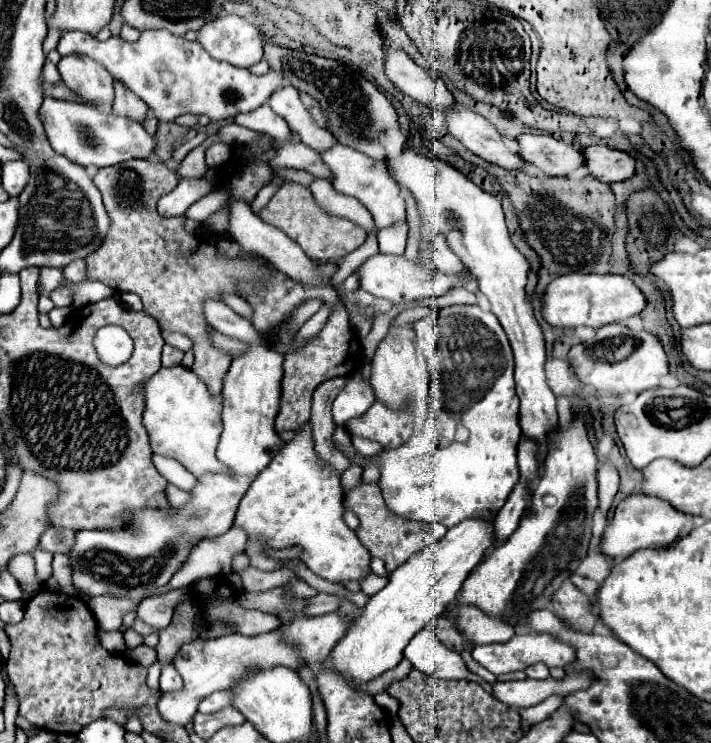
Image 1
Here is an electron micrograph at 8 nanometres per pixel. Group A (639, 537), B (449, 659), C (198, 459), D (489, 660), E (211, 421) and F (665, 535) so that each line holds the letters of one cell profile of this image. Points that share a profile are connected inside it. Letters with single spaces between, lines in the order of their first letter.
A F
B
C E
D

